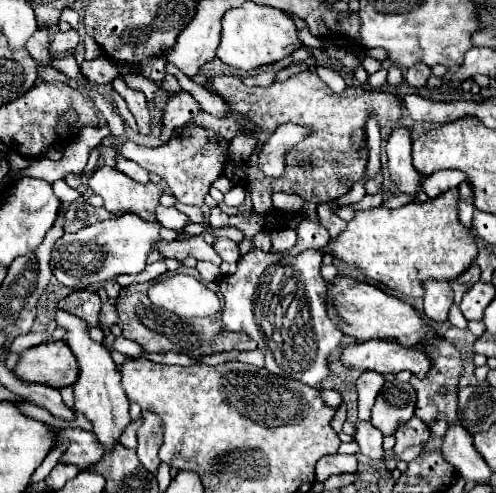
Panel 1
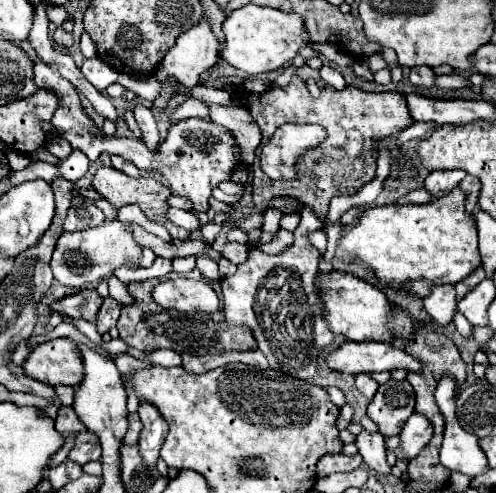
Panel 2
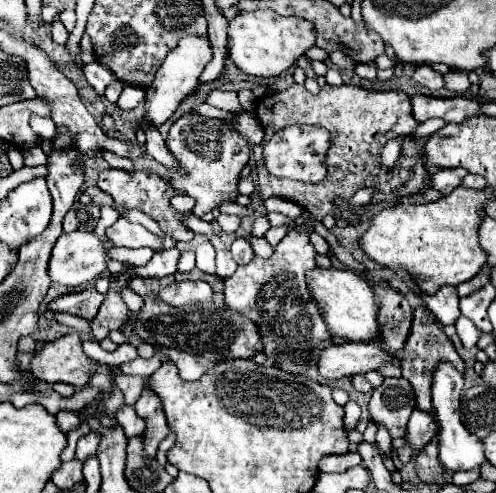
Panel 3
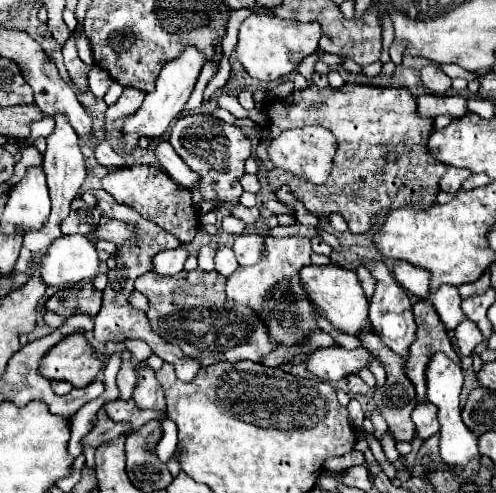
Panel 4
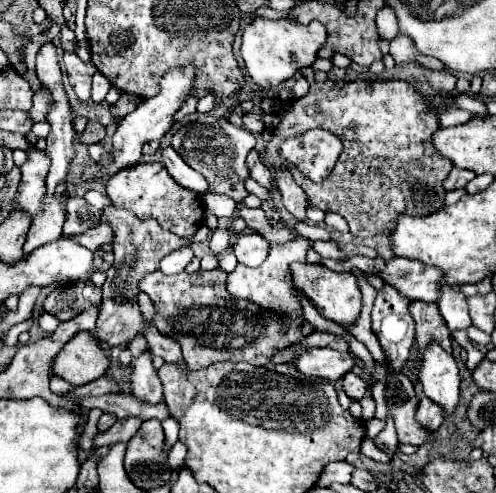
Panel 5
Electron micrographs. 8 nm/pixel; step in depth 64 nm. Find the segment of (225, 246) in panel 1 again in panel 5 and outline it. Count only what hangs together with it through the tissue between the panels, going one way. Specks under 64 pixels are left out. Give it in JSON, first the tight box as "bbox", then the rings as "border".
{"bbox":[234,234,270,266],"border":[[[240,234],[234,244],[234,254],[240,264],[244,266],[260,266],[268,258],[270,242],[264,240],[260,234]]]}

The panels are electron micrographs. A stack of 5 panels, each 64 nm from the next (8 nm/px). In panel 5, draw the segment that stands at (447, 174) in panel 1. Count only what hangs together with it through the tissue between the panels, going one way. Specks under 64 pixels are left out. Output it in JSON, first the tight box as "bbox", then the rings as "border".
{"bbox":[444,168,476,190],"border":[[[452,168],[450,176],[444,180],[446,190],[458,190],[464,188],[476,174],[472,170],[462,170],[462,168]]]}

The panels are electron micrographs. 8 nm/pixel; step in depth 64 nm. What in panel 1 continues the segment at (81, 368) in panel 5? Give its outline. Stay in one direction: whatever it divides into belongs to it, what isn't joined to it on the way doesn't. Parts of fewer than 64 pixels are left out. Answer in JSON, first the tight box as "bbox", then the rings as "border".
{"bbox":[14,340,78,388],"border":[[[58,340],[24,350],[14,372],[22,380],[62,388],[76,382],[76,368],[78,364],[72,350],[64,340]]]}

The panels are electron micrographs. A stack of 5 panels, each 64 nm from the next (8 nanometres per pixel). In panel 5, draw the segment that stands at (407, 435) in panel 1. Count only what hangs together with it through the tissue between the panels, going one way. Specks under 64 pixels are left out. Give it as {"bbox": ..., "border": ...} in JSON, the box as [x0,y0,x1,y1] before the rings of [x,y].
{"bbox":[416,396,444,432],"border":[[[426,396],[420,400],[416,416],[418,416],[418,422],[430,432],[436,432],[440,428],[440,424],[444,422],[442,408],[438,404],[432,404],[432,400],[428,400]]]}

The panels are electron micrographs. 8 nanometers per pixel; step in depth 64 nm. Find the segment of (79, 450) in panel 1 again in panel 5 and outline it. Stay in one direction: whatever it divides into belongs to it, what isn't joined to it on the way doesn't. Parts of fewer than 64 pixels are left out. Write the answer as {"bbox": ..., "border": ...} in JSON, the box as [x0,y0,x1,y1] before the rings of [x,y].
{"bbox":[94,418,142,446],"border":[[[136,418],[118,420],[108,432],[98,434],[94,438],[94,446],[108,446],[108,444],[116,444],[116,442],[128,442],[138,432],[140,424],[142,424],[142,420],[136,420]]]}

